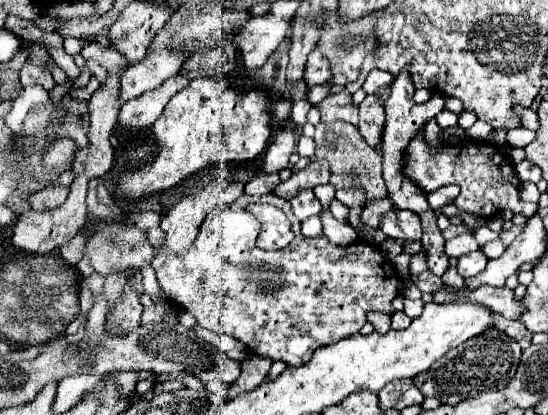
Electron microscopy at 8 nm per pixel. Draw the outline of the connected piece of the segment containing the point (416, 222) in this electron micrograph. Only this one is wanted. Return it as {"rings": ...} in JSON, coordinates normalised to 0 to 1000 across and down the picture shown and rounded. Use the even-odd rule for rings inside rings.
{"rings":[[[715,504],[708,518],[701,518],[693,552],[704,571],[734,581],[766,581],[770,571],[770,537],[755,508]]]}

